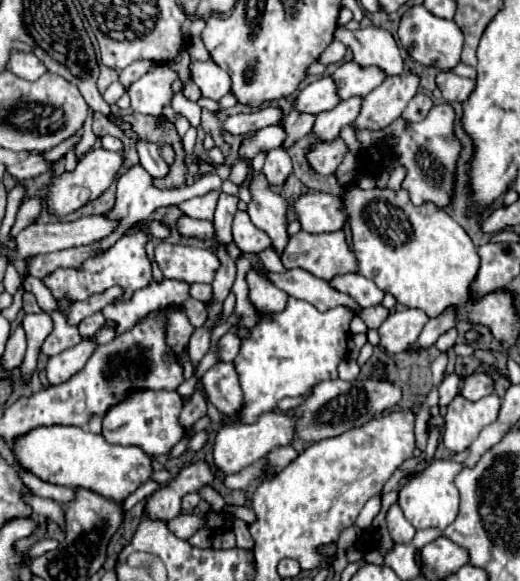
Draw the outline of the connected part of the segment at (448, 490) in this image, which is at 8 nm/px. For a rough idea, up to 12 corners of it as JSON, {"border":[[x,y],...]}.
{"border":[[434,461],[398,493],[414,529],[446,529],[458,515],[454,475]]}

